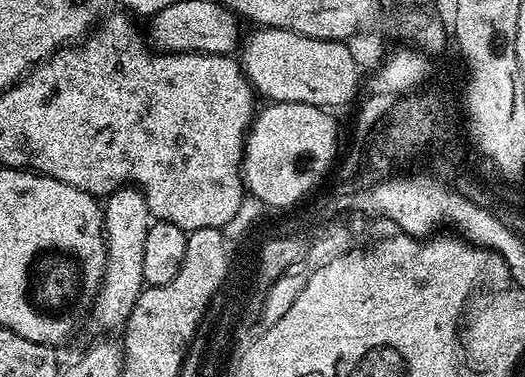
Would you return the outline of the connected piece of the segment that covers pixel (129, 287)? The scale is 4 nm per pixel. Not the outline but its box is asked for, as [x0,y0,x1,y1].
[90,185,150,330]

